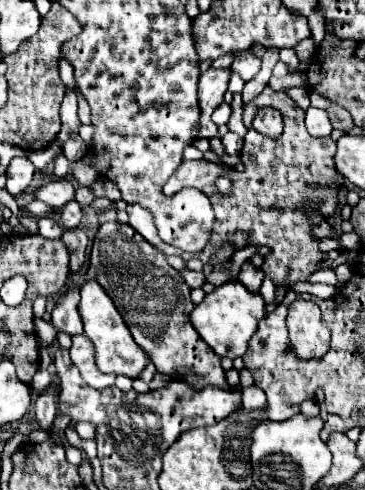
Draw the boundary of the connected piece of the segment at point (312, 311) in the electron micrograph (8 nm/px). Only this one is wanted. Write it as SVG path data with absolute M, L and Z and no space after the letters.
M296 300L288 308L290 344L298 358L322 358L330 348L330 330L320 322L320 308L308 300Z

